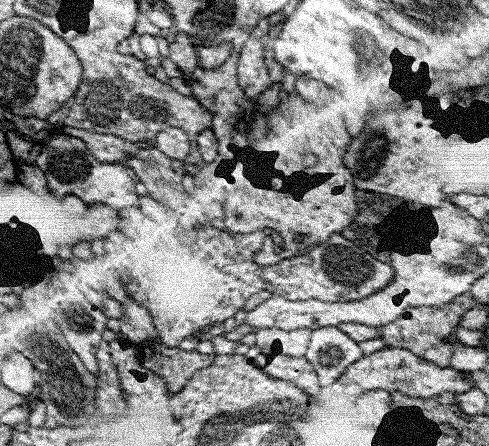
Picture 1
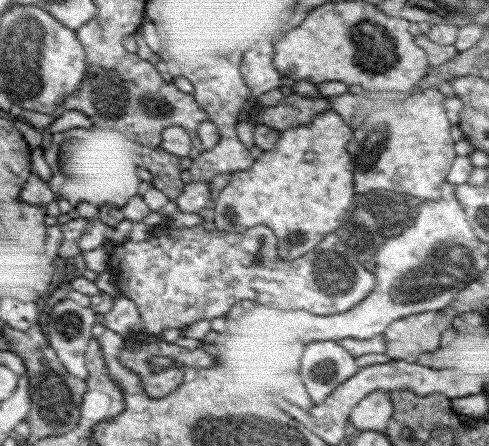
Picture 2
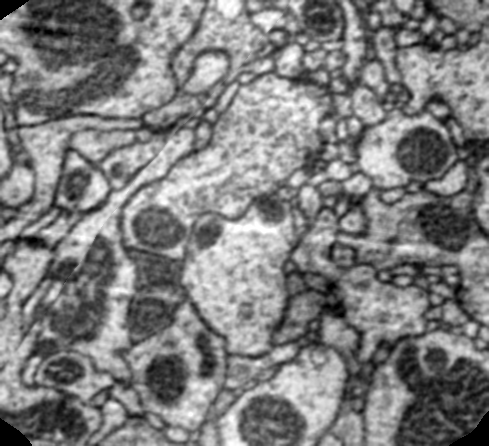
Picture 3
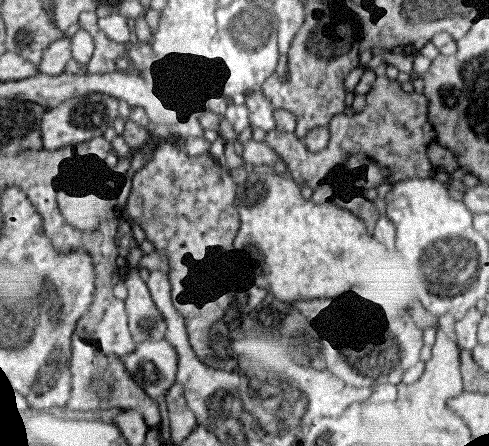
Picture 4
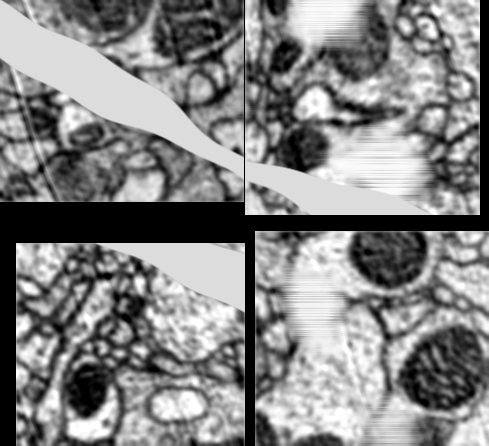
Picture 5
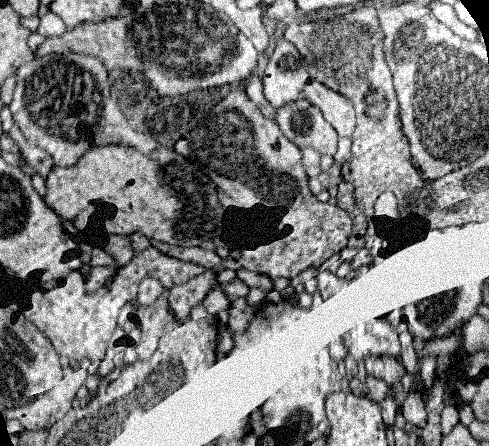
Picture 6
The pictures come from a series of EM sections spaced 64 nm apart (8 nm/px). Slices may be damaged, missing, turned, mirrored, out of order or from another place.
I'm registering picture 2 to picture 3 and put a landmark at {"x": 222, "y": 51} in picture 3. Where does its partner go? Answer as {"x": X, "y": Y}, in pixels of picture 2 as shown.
{"x": 134, "y": 374}

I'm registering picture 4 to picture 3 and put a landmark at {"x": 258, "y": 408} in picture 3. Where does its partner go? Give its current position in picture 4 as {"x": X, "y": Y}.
{"x": 429, "y": 275}

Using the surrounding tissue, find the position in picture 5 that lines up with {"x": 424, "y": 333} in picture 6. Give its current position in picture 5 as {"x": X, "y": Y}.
{"x": 71, "y": 373}

